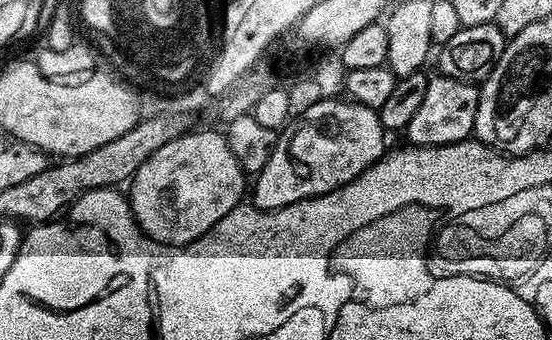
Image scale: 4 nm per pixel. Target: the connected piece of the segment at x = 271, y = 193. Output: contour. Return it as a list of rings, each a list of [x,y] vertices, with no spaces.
[[[326,96],[280,130],[267,167],[256,173],[254,185],[252,182],[253,208],[283,209],[285,205],[343,188],[385,156],[385,137],[387,130],[381,126],[376,109],[358,101],[336,101]]]

